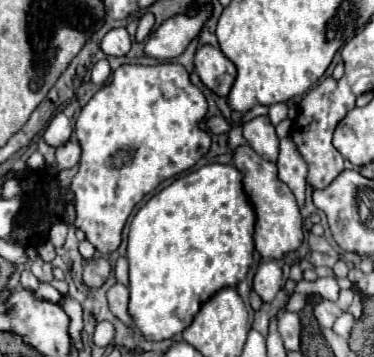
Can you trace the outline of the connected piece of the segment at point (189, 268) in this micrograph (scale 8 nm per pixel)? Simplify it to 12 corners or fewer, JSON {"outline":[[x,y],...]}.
{"outline":[[206,164],[136,212],[130,304],[182,334],[252,266],[242,174]]}

